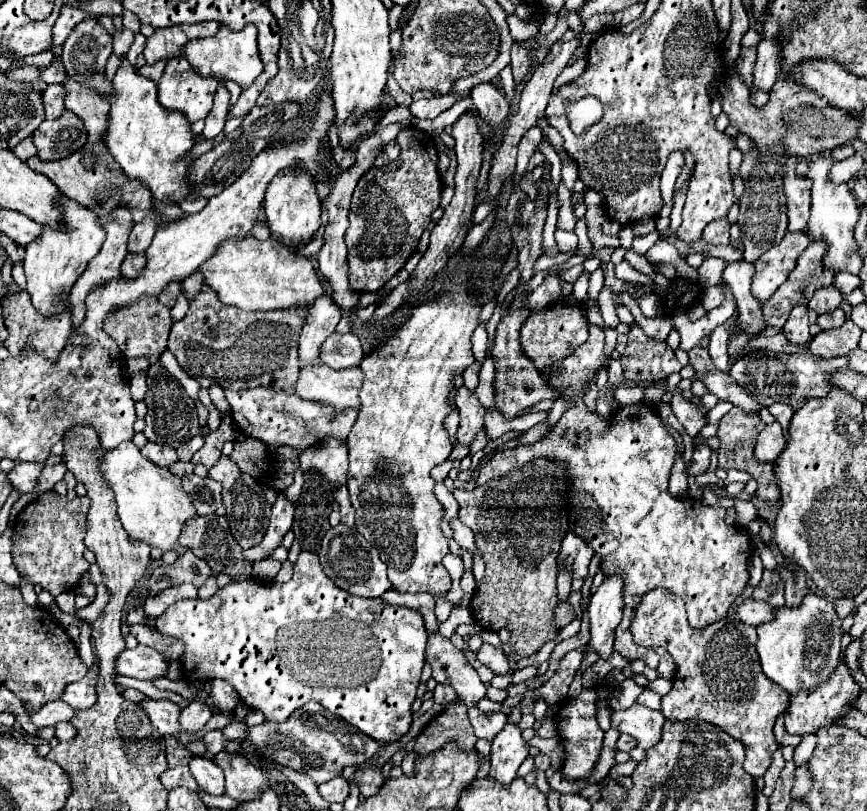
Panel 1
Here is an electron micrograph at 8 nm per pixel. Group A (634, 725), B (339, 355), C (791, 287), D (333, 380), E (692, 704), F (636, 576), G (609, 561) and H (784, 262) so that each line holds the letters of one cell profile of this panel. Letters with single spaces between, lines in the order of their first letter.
A
B
C
D
E
F G
H

